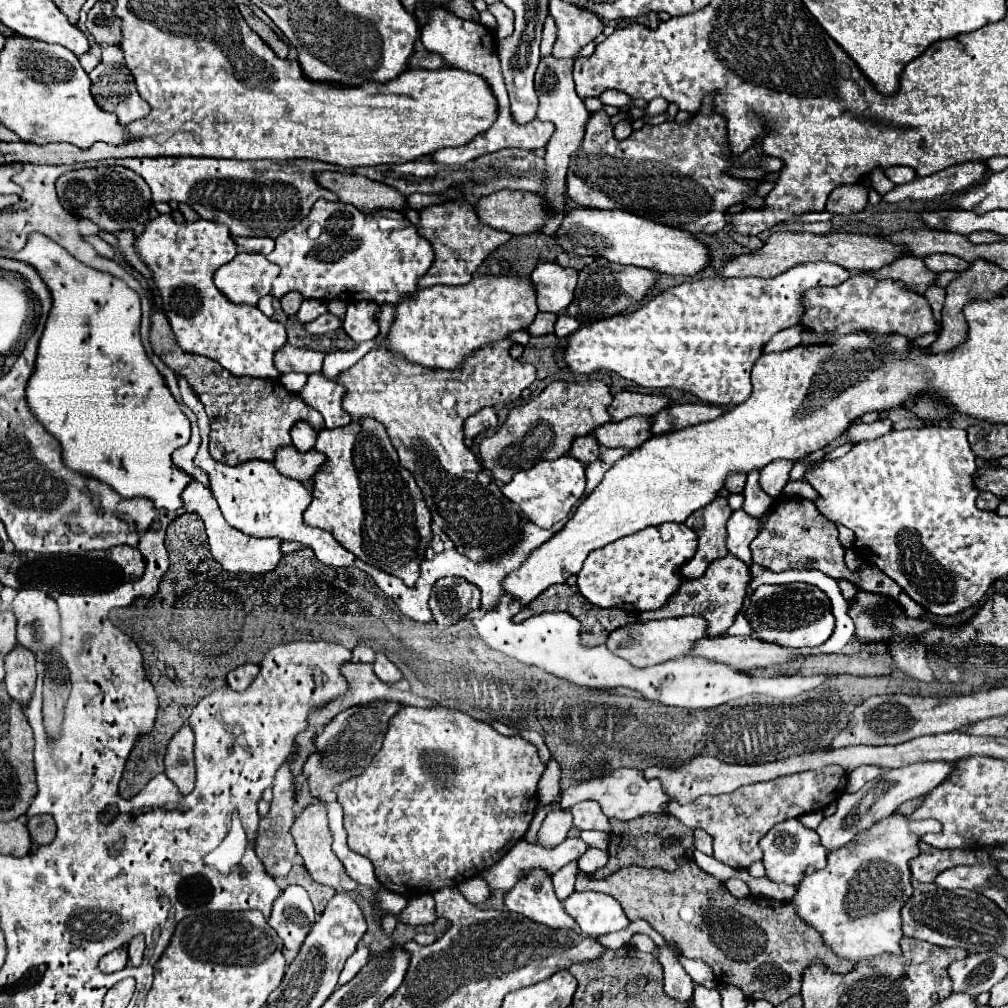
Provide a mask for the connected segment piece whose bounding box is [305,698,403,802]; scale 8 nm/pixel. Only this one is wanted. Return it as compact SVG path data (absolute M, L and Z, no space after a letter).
M371 700L367 704L353 706L349 710L343 710L327 724L327 728L317 736L317 754L311 754L309 762L305 764L307 784L311 788L311 796L333 802L335 786L339 786L345 778L359 776L373 760L373 756L379 752L383 738L389 728L389 720L403 708L401 702L391 700Z

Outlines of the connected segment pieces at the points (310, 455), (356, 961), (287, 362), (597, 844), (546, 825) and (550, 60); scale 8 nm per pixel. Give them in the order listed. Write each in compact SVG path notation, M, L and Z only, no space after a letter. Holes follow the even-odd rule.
M287 446L283 450L279 450L277 458L275 458L275 468L279 472L283 472L285 476L293 478L293 480L307 480L313 476L313 472L323 464L323 454L309 450L305 454L297 452L293 446Z
M361 944L361 946L349 956L349 960L345 962L345 968L343 968L341 976L339 976L339 984L347 984L347 982L367 964L367 958L369 958L369 948L367 948L365 944Z
M289 342L285 346L281 346L275 352L275 368L279 370L279 374L289 374L289 372L303 372L303 374L313 374L319 372L323 366L323 352L315 352L315 350L305 350L305 348L297 348L291 346Z
M583 830L583 832L581 832L581 838L587 842L587 845L590 848L607 851L607 848L609 847L609 834L606 833L601 834L599 831ZM603 846L604 849L601 849Z
M553 810L543 820L543 826L539 830L539 844L543 848L553 848L555 844L561 844L567 838L567 832L573 828L573 816L565 810Z
M545 56L539 60L537 72L535 72L535 90L539 96L539 110L537 118L539 120L549 120L557 126L555 134L551 136L547 144L547 186L551 186L551 194L543 194L555 210L563 212L563 196L565 196L565 174L569 166L569 156L581 146L581 140L585 135L587 120L591 118L591 112L587 110L581 98L575 94L575 84L573 84L573 60L563 60L555 56Z

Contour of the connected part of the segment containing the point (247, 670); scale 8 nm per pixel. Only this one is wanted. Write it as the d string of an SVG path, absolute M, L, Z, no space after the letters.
M243 664L239 668L235 668L233 672L229 672L229 686L233 690L245 690L249 688L249 684L255 680L255 676L259 674L259 666L257 664Z

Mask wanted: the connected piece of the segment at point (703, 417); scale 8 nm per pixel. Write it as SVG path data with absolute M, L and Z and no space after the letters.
M673 404L671 408L665 408L653 416L651 430L653 430L653 434L675 432L675 430L681 430L687 426L715 420L723 412L727 412L727 408L711 406L711 404Z

